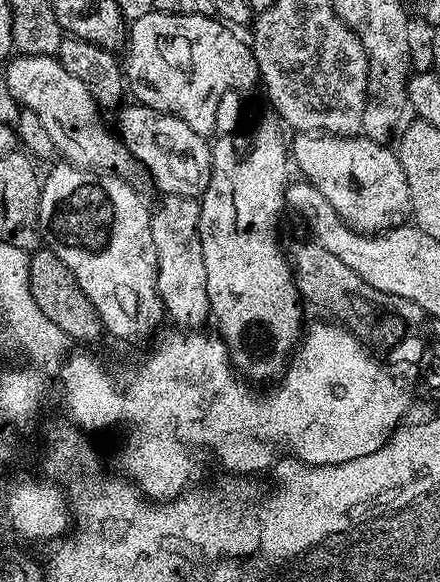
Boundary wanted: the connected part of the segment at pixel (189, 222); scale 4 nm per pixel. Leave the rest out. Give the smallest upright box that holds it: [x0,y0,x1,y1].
[151,194,210,328]

